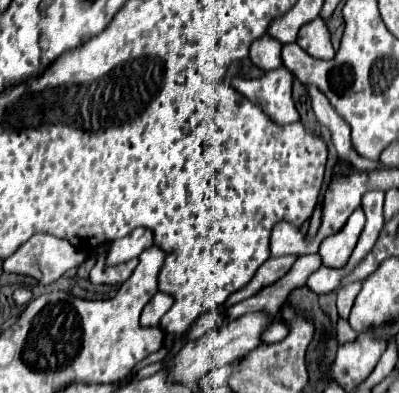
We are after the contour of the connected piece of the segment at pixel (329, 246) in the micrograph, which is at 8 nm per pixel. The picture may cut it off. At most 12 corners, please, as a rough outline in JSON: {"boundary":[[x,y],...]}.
{"boundary":[[358,208],[338,234],[320,244],[322,266],[348,262],[366,222]]}

